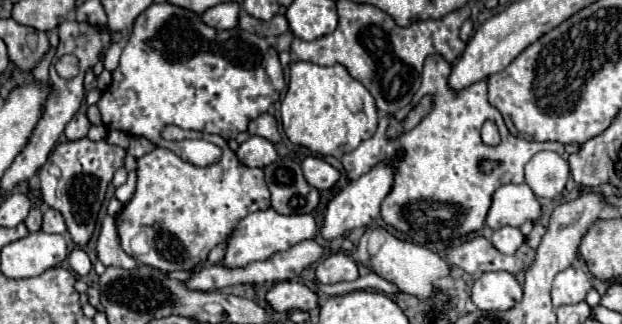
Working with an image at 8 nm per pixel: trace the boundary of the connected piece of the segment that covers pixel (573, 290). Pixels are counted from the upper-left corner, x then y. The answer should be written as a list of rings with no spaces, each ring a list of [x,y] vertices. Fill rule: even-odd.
[[[571,266],[563,272],[559,272],[553,280],[553,306],[565,306],[565,304],[577,304],[581,300],[585,300],[587,290],[591,288],[589,276],[579,268],[579,266]]]

